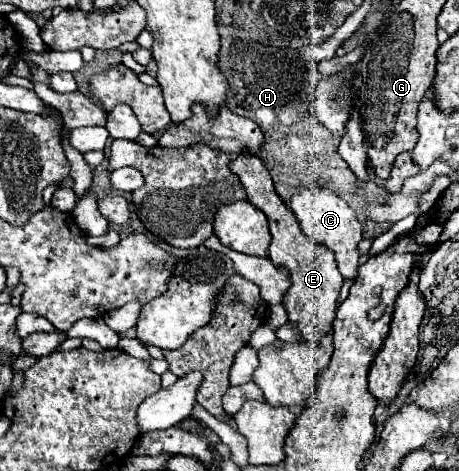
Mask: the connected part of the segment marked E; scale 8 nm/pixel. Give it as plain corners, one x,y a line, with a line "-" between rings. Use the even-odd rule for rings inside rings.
244,150
240,156
236,154
236,158
230,162
230,170
240,178
242,188
248,194
248,202
252,202
256,208
260,208
268,216
270,234
272,234
268,256
278,266
284,266
290,270
292,286
288,288
288,292
284,296
284,306
286,306
290,322
294,322
298,326
302,340
306,340
310,344
318,344
320,338
332,326
334,308
336,308
334,302
338,298
338,292
340,292
340,286
344,280
332,252
324,244
312,244
308,240
308,236
300,228
300,222
294,216
294,212
282,202
282,198
274,190
272,176
270,176
266,164
262,162
262,158

